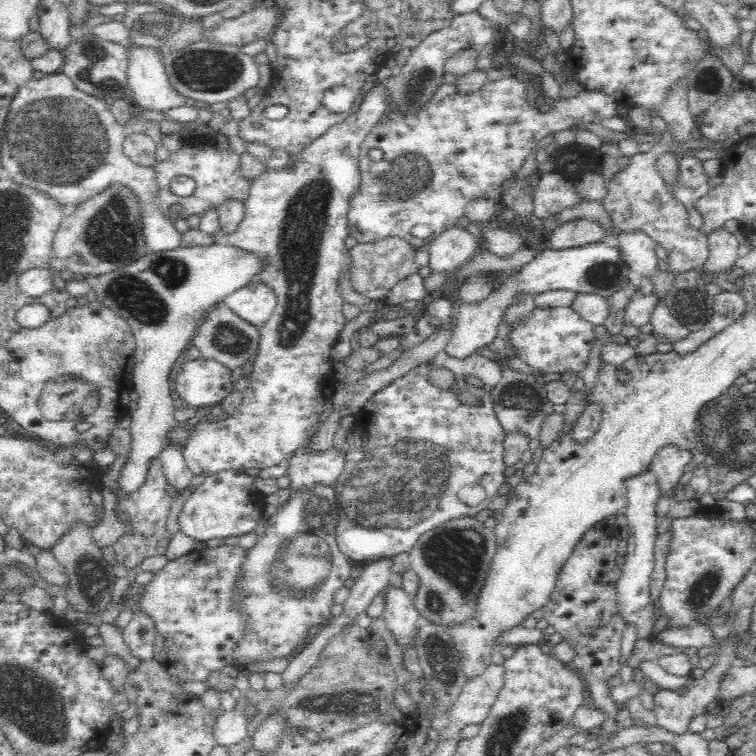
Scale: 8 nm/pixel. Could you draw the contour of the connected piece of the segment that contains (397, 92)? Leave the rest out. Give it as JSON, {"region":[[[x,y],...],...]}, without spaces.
{"region":[[[478,11],[474,12],[466,12],[466,13],[460,13],[457,14],[453,19],[450,25],[447,27],[441,28],[440,30],[437,30],[436,32],[430,33],[426,38],[422,39],[422,42],[419,42],[413,49],[411,49],[411,54],[408,57],[407,61],[405,62],[404,65],[401,65],[401,69],[398,71],[398,74],[393,74],[390,75],[389,78],[386,78],[384,80],[381,80],[380,83],[382,83],[382,87],[384,87],[384,93],[386,93],[386,108],[384,108],[384,115],[381,117],[384,118],[384,116],[390,116],[390,114],[404,114],[405,116],[410,116],[410,113],[416,114],[416,111],[419,108],[422,108],[423,106],[426,106],[428,102],[430,102],[433,99],[434,93],[437,93],[436,90],[440,88],[445,82],[444,78],[442,75],[445,73],[445,60],[447,58],[450,58],[453,54],[456,54],[459,50],[462,49],[470,49],[470,48],[475,48],[475,49],[481,49],[484,45],[490,44],[492,40],[492,34],[494,34],[494,31],[497,29],[497,26],[493,24],[489,19],[482,17]]]}

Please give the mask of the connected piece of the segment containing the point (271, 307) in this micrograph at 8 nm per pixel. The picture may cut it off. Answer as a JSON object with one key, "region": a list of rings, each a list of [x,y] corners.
{"region":[[[253,280],[225,296],[222,300],[233,314],[247,325],[260,329],[275,310],[276,295],[262,281]]]}

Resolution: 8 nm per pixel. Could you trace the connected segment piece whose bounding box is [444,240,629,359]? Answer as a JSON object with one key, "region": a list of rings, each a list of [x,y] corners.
{"region":[[[608,240],[581,247],[542,250],[530,262],[518,270],[516,269],[514,274],[510,274],[510,276],[496,275],[500,278],[500,284],[494,287],[484,300],[458,302],[455,325],[444,352],[449,359],[464,359],[494,341],[498,336],[498,326],[500,326],[502,318],[505,318],[508,308],[514,306],[516,297],[555,290],[592,293],[608,297],[618,290],[622,290],[628,284],[628,275],[629,266],[620,257],[620,251],[616,249],[616,244]]]}

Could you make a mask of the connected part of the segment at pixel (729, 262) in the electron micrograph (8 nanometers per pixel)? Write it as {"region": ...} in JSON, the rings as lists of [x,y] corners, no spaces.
{"region":[[[718,226],[716,230],[710,230],[706,234],[709,257],[703,264],[705,272],[722,272],[731,270],[734,267],[734,260],[741,253],[741,237],[732,234],[723,226]]]}

